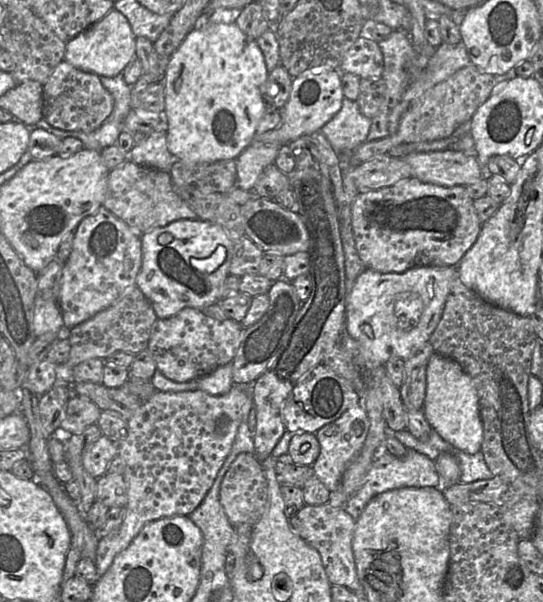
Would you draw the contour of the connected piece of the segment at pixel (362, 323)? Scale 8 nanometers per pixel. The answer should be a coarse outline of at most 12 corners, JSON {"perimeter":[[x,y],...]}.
{"perimeter":[[457,266],[364,268],[344,331],[385,365],[437,327]]}

